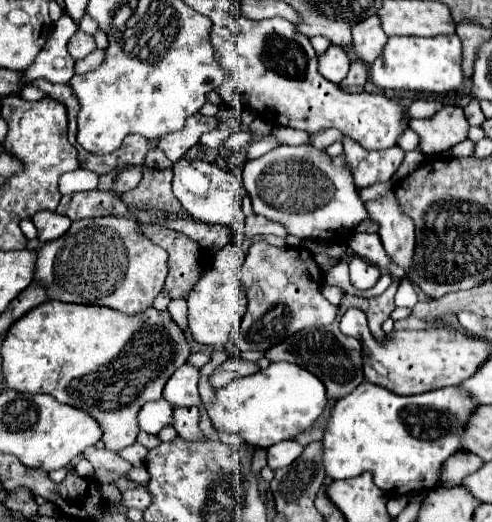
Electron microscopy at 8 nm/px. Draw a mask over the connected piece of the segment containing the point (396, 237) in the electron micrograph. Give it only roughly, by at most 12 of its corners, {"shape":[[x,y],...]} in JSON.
{"shape":[[394,193],[368,201],[370,219],[392,263],[410,273],[414,221]]}

